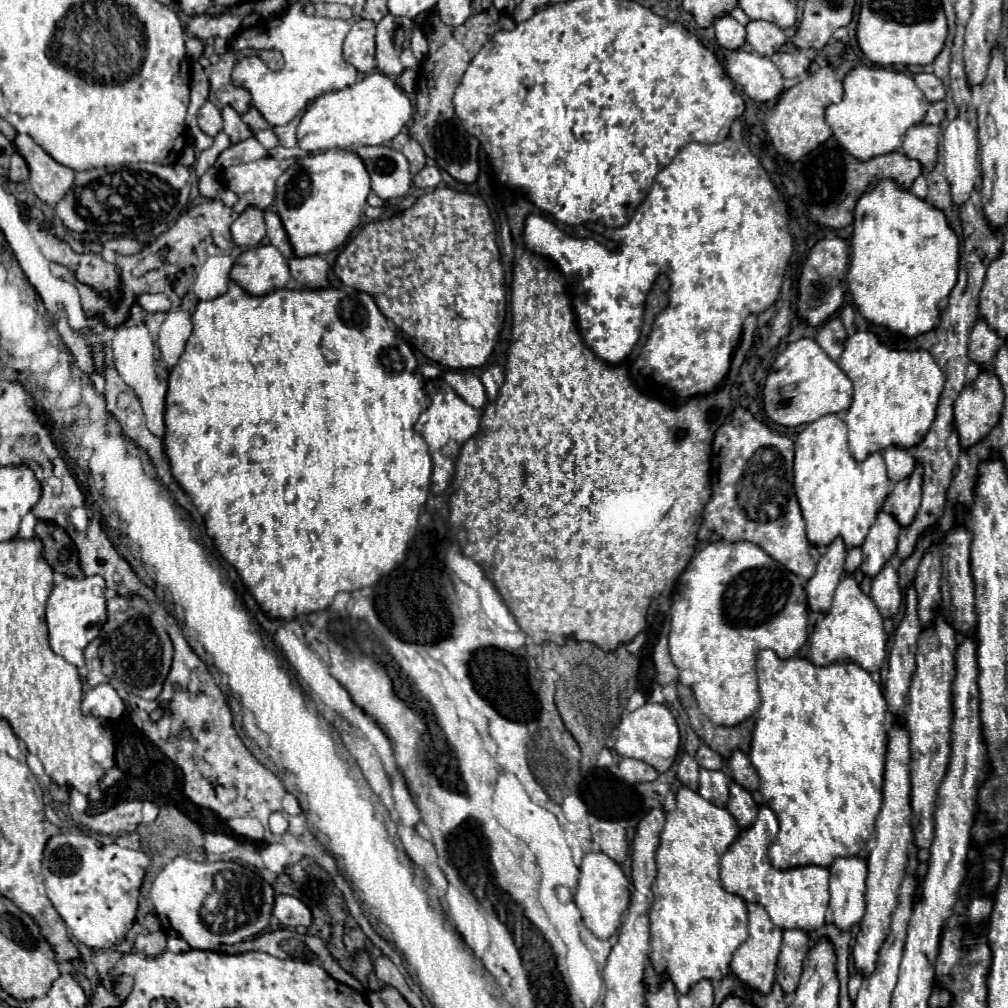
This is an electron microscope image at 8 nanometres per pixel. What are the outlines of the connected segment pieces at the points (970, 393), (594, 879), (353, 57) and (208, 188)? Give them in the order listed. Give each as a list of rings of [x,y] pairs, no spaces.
[[[982,370],[976,382],[972,384],[972,390],[962,390],[962,394],[954,402],[954,428],[960,438],[962,450],[968,450],[970,446],[978,444],[988,436],[988,432],[1000,422],[1002,417],[1002,406],[1004,406],[1004,396],[1002,396],[1002,386],[996,380],[994,374]]]
[[[590,852],[584,856],[582,866],[580,866],[580,882],[574,894],[574,902],[582,912],[584,926],[600,940],[608,940],[612,934],[616,934],[622,914],[628,910],[630,904],[630,890],[628,890],[628,880],[620,866],[612,862],[606,854],[602,852]]]
[[[372,20],[356,22],[344,40],[344,58],[362,74],[374,70],[374,32]]]
[[[215,168],[208,169],[208,172],[200,178],[200,184],[198,184],[198,190],[204,198],[210,198],[214,200],[218,196],[218,191],[222,187],[218,171]]]

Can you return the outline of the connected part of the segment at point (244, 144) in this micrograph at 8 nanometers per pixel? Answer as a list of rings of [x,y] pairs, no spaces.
[[[250,136],[248,140],[242,140],[242,142],[230,146],[228,150],[224,150],[218,158],[218,166],[228,168],[228,166],[240,164],[240,162],[254,162],[258,158],[264,158],[266,154],[268,154],[268,150],[254,136]]]

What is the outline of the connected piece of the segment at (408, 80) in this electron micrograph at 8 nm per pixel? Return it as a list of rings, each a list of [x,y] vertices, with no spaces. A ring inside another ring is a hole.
[[[406,68],[406,70],[404,70],[400,76],[398,76],[398,82],[400,82],[400,86],[402,86],[406,92],[414,92],[416,78],[418,78],[416,70],[410,70],[410,68]]]

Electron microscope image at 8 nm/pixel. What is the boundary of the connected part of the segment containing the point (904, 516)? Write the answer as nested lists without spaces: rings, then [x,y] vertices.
[[[918,464],[912,476],[904,482],[898,482],[896,490],[890,492],[884,510],[892,514],[900,526],[910,526],[920,508],[920,496],[922,496],[922,466]]]

